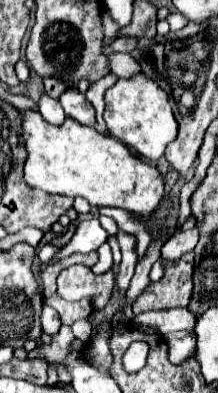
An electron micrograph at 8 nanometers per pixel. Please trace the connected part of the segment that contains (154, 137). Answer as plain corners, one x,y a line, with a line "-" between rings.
144,73
132,79
118,79
114,87
106,91
106,109
104,109
106,129
112,137
120,139
128,147
134,147
148,161
158,161
168,143
178,135
178,123
172,115
172,105
168,95

